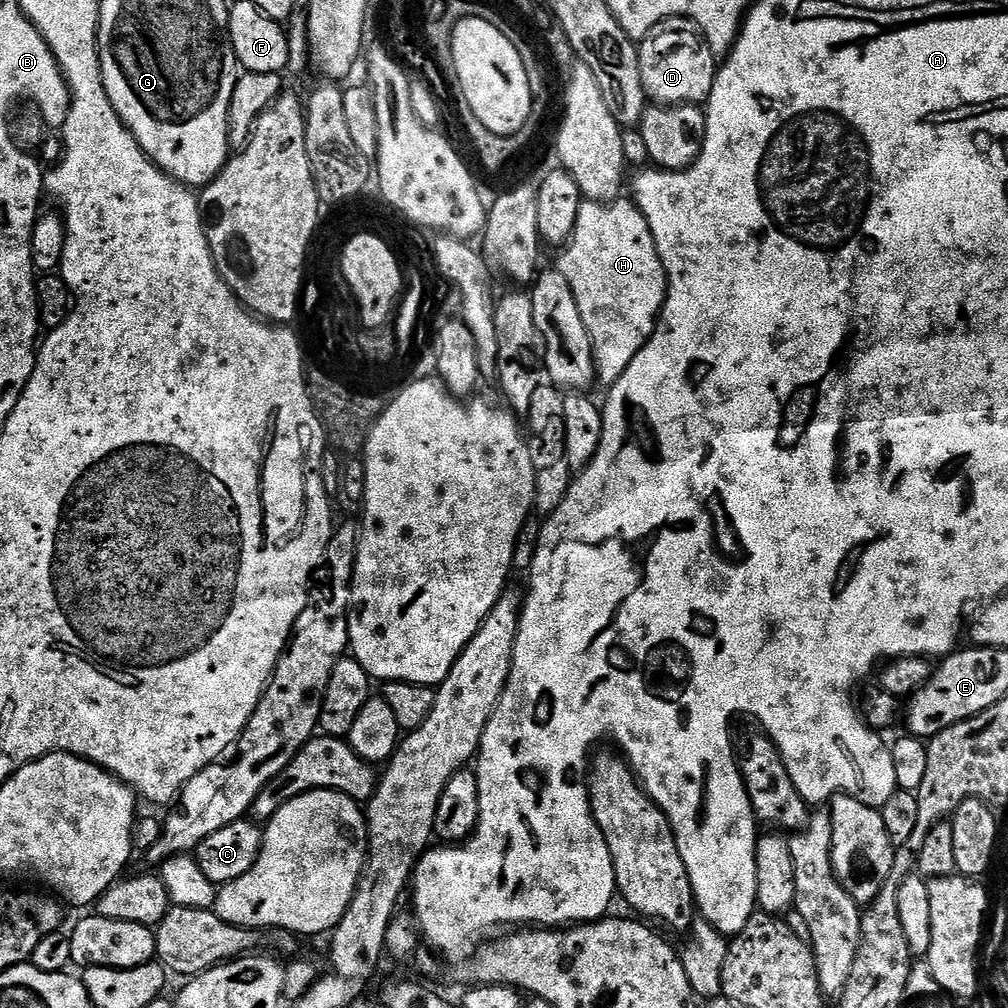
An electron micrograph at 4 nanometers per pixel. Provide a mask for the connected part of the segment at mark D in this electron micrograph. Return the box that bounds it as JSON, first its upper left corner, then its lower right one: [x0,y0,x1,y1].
[638,16,718,106]

